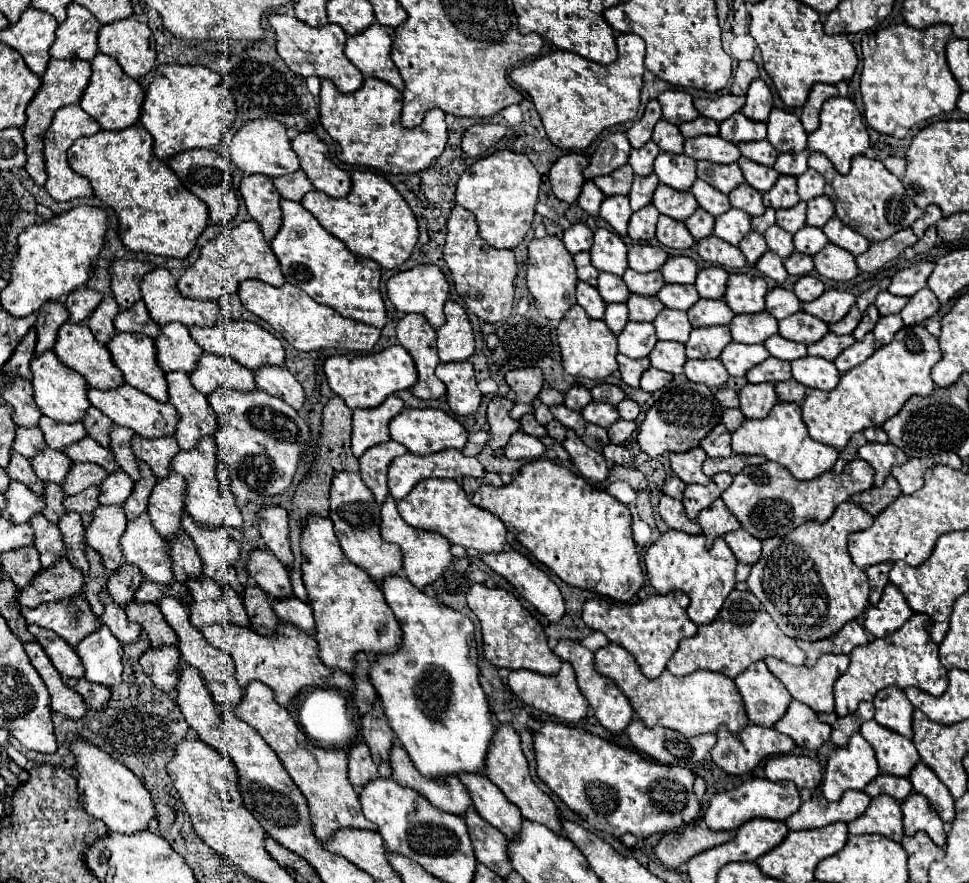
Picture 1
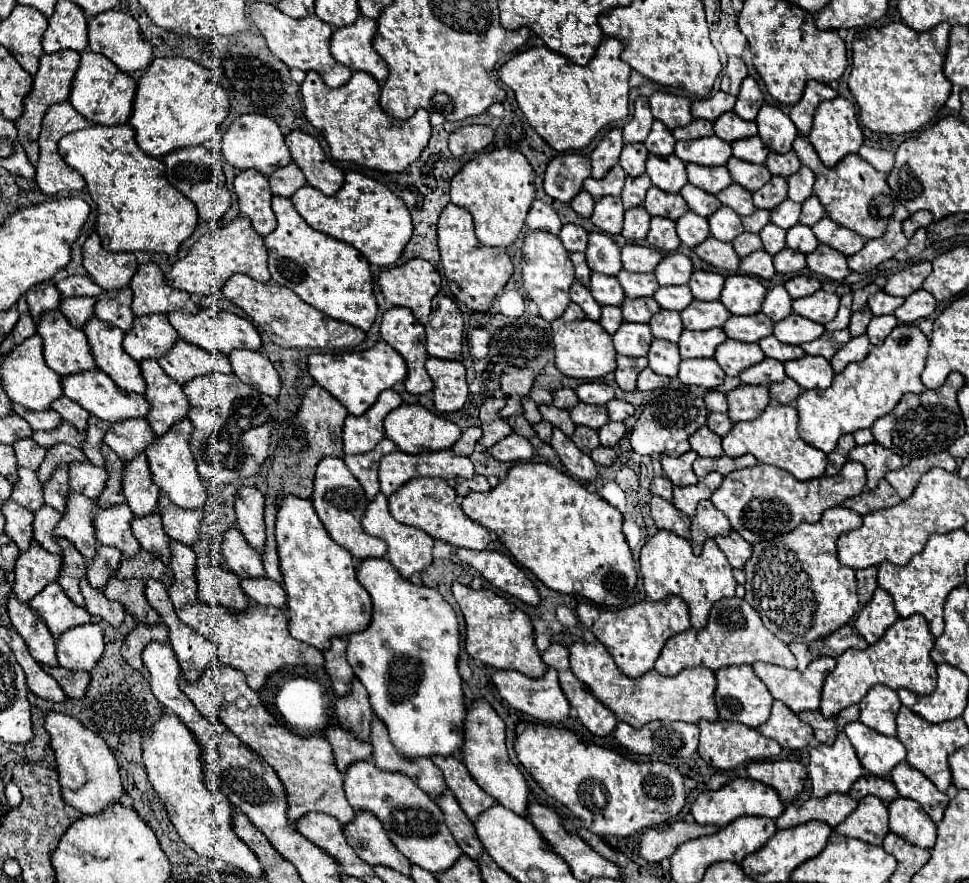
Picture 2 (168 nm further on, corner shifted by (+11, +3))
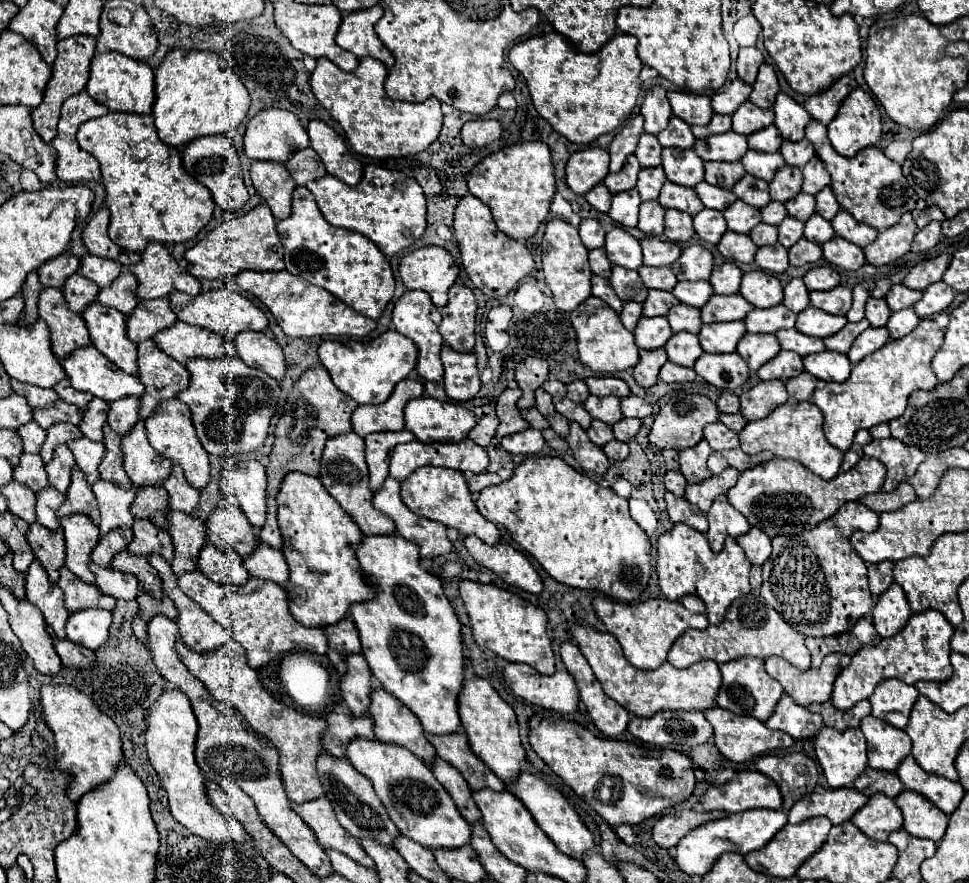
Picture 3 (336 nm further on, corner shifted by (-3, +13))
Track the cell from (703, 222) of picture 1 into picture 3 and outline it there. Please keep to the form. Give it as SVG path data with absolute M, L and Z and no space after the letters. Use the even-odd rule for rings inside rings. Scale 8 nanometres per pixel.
M702 209L702 211L694 217L694 229L696 229L696 233L698 233L704 241L716 245L728 227L726 227L726 221L724 221L724 217L722 217L720 211Z

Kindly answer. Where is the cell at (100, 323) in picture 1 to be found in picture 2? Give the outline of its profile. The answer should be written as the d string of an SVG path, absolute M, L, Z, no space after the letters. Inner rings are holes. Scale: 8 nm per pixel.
M62 297L60 301L60 311L64 313L64 317L70 321L72 327L82 329L86 325L86 321L94 315L94 297Z

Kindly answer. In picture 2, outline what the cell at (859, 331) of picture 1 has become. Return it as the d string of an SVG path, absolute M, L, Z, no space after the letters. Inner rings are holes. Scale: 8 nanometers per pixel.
M862 307L858 313L852 313L850 325L848 325L848 329L850 329L852 337L858 337L858 335L866 333L866 327L868 327L868 323L870 323L870 319L872 319L872 317L874 317L874 315L872 315L870 307Z

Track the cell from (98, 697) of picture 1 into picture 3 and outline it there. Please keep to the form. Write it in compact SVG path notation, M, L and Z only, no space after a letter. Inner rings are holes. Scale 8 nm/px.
M52 635L52 639L54 639L54 649L56 649L58 657L62 659L64 667L84 669L94 663L94 653L90 649L80 647L80 645L72 643L70 639L58 639L56 635Z

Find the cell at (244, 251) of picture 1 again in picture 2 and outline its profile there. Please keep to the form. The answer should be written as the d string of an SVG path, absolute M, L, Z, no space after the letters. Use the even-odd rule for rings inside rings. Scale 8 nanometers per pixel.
M236 217L230 225L220 227L216 231L210 231L204 237L200 237L192 245L188 255L178 259L172 265L172 271L166 275L166 283L174 289L182 289L188 293L210 295L210 293L220 291L234 273L244 273L244 275L250 275L252 279L268 281L270 273L268 273L266 257L268 257L268 253L264 247L264 239L254 231L250 219Z

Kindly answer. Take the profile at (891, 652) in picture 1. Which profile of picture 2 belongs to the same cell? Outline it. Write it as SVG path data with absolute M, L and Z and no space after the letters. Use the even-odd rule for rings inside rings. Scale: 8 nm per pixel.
M912 615L908 619L898 619L884 637L864 651L850 649L838 657L836 669L826 677L822 689L820 713L824 717L834 717L842 709L860 703L860 699L874 685L886 685L894 691L906 687L918 695L928 695L936 689L936 663L930 659L934 647L934 635L930 633L926 619L922 615Z

